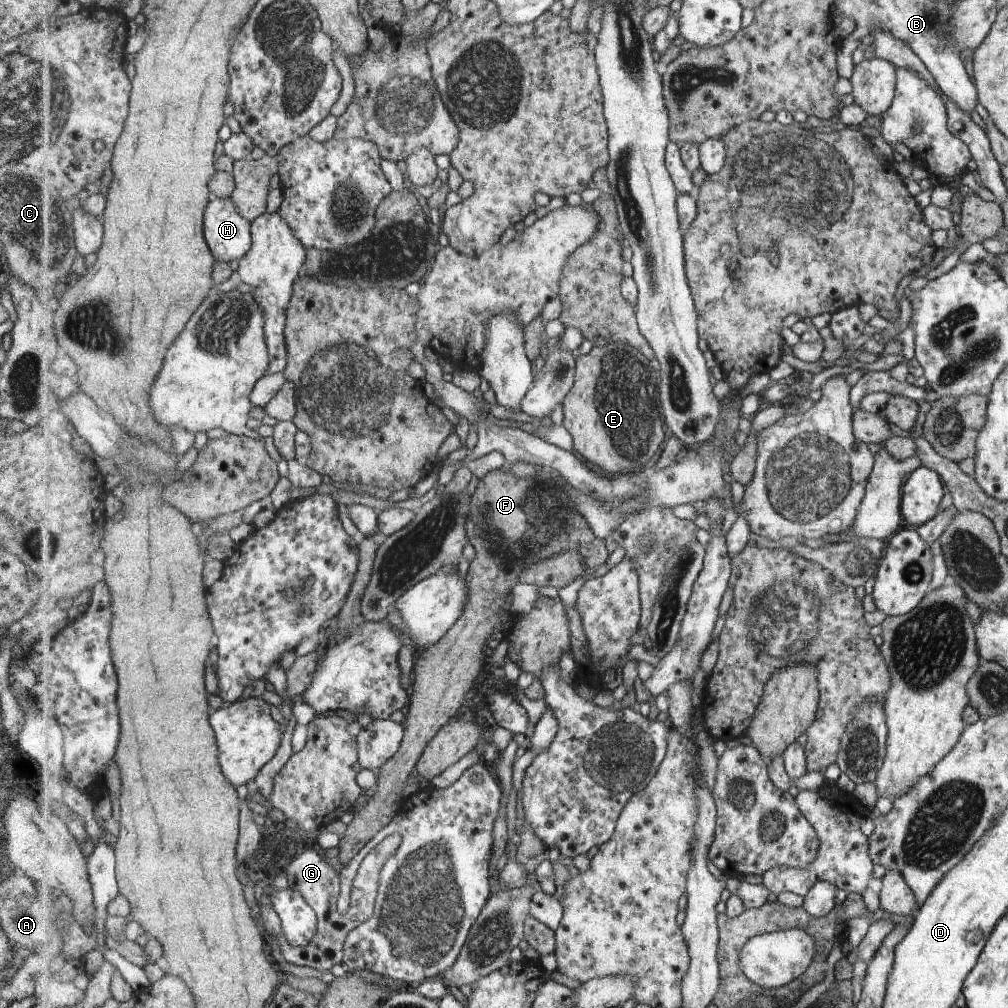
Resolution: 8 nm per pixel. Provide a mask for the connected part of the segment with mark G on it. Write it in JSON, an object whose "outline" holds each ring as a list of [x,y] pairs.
{"outline":[[[311,847],[300,849],[285,868],[289,886],[293,886],[303,895],[318,916],[318,933],[306,947],[289,944],[283,933],[280,918],[272,905],[260,909],[261,918],[265,918],[265,922],[267,922],[265,934],[274,937],[275,942],[281,948],[282,958],[293,966],[305,966],[305,970],[315,968],[315,970],[325,971],[331,970],[335,964],[343,965],[346,938],[349,932],[356,929],[359,924],[339,911],[339,870],[335,868],[337,864],[334,860],[328,860],[318,847]]]}

